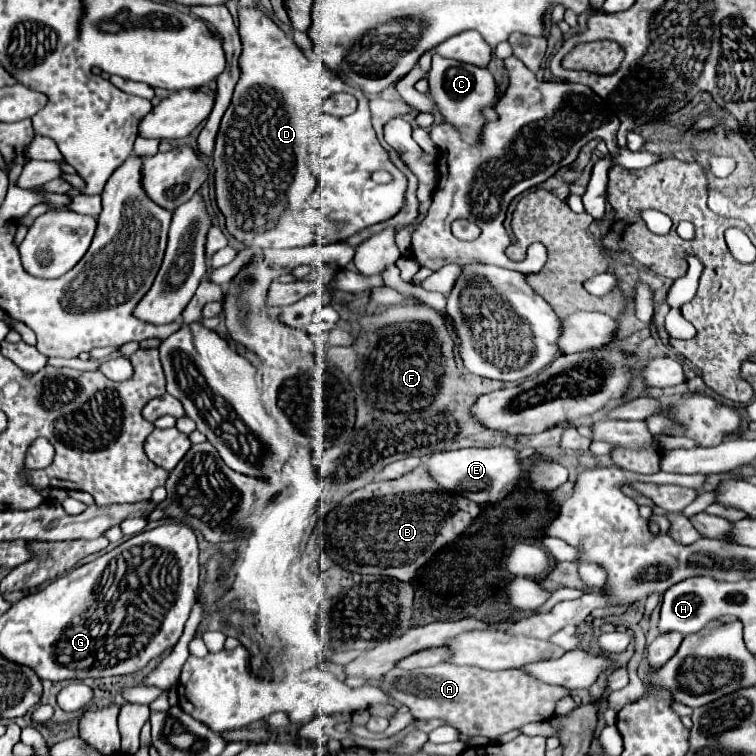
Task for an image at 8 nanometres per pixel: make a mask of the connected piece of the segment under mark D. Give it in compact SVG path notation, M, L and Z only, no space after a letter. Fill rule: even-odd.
M241 6L237 14L237 32L243 44L239 56L241 78L221 120L213 152L217 204L227 218L227 230L245 246L293 248L343 242L365 226L395 216L405 204L407 184L405 176L393 166L373 132L367 96L361 90L347 86L319 60L307 58L305 52L297 48L297 44L259 8ZM337 92L349 92L359 100L355 114L335 118L321 110L323 102ZM375 170L387 170L393 180L389 184L373 182L371 174Z

